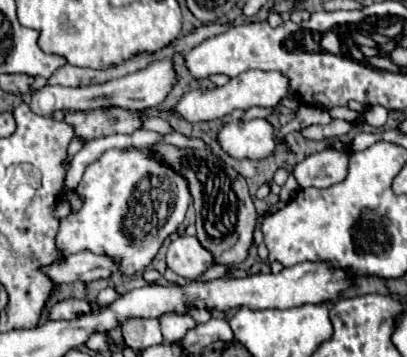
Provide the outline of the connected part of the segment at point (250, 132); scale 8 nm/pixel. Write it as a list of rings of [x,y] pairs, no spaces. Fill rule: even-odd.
[[[266,118],[230,122],[220,130],[220,144],[232,158],[262,160],[276,150],[276,132]]]

